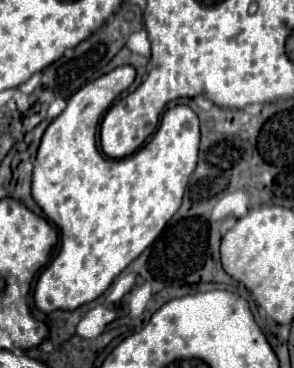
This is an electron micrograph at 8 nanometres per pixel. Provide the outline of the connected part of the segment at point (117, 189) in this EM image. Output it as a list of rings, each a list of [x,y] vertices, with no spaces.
[[[120,66],[98,80],[80,88],[70,100],[66,110],[46,128],[38,156],[34,162],[32,174],[32,196],[42,208],[46,218],[54,222],[62,232],[62,244],[58,256],[52,264],[40,274],[34,290],[34,302],[42,312],[54,310],[76,310],[82,304],[88,304],[102,296],[112,280],[136,260],[162,232],[166,222],[178,212],[182,196],[188,184],[190,174],[196,168],[200,128],[198,116],[188,106],[168,108],[160,120],[154,136],[132,156],[124,160],[114,160],[98,154],[94,148],[94,124],[100,122],[102,114],[112,106],[116,96],[120,96],[134,80],[136,70],[132,66]]]

